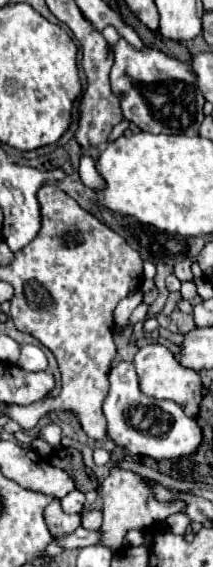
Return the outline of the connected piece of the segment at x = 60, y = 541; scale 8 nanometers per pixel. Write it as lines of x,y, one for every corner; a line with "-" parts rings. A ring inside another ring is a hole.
83,527
75,529
71,535
53,537
53,541
63,549
83,549
87,545
95,545
97,539
99,539
97,531
83,531

